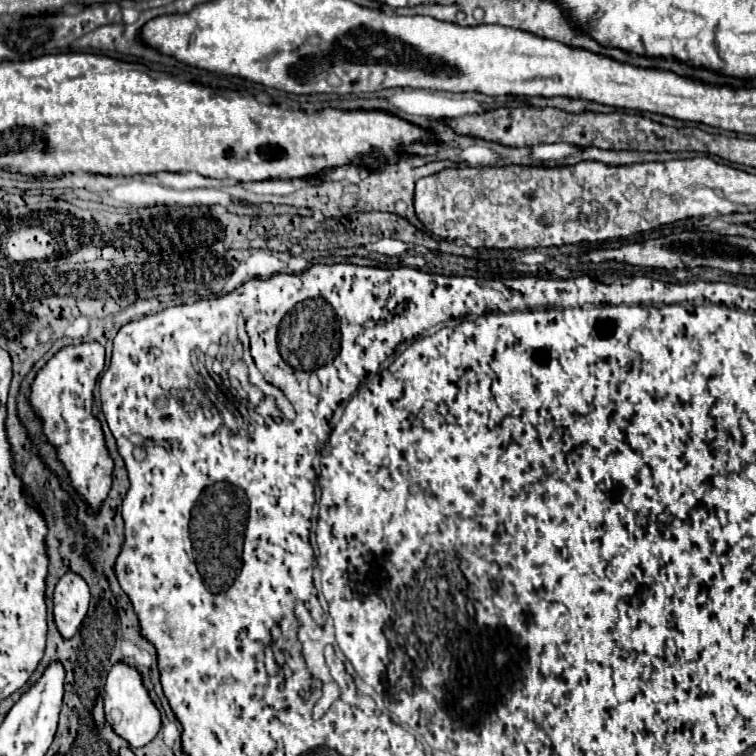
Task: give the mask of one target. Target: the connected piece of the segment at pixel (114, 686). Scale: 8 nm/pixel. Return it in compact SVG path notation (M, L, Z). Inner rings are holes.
M118 662L112 666L112 670L108 672L106 678L106 686L104 686L104 716L108 720L108 724L112 726L112 730L124 738L130 748L142 748L146 746L160 730L160 712L154 706L154 702L150 700L146 688L142 686L142 676L138 674L138 670L126 666L124 662Z

